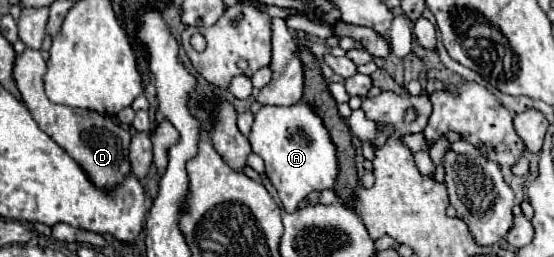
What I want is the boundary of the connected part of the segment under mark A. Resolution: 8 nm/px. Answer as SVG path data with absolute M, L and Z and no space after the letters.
M304 102L294 104L292 108L262 106L254 118L248 140L252 144L252 152L266 150L266 152L258 152L258 156L266 156L262 158L266 162L266 174L276 186L286 212L290 214L296 212L298 204L310 192L322 192L324 188L334 186L334 178L338 174L336 148L328 136L326 126L322 124L320 116L316 116L312 106Z

